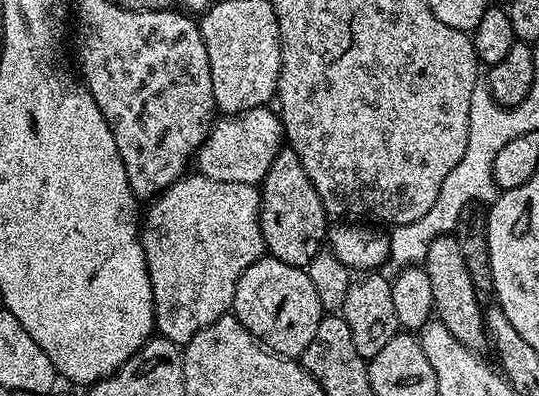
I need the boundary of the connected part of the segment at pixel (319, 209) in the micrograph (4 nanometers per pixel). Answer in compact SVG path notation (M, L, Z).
M281 147L259 190L260 229L267 255L295 268L307 269L314 254L322 250L330 220L318 190L314 190L306 170L302 170L302 162L298 162L298 154L294 154L292 148Z

